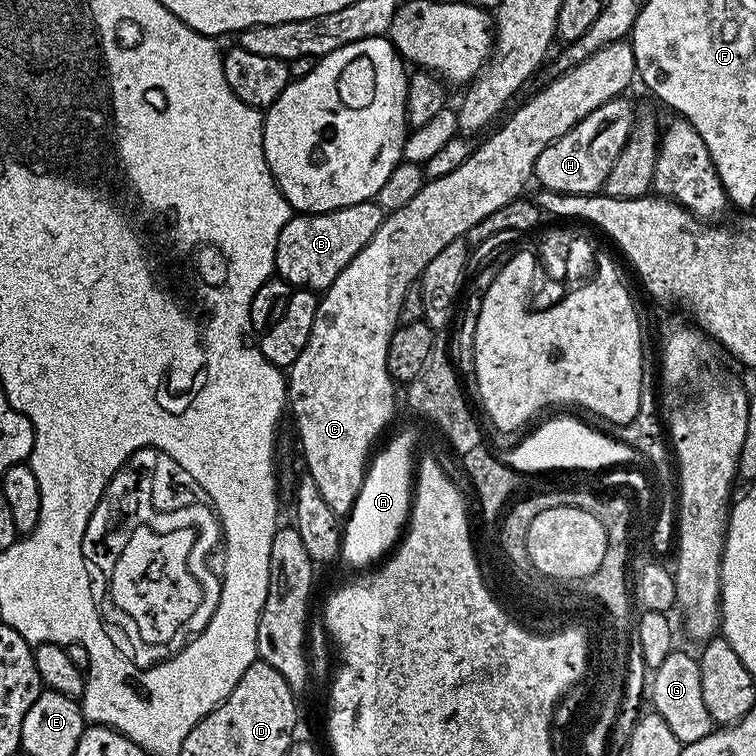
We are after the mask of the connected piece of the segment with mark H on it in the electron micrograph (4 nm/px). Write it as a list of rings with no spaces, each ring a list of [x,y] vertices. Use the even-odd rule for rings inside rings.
[[[604,105],[598,106],[596,120],[582,118],[553,144],[546,145],[536,159],[535,183],[540,183],[538,185],[541,189],[564,192],[566,195],[599,193],[610,174],[610,166],[614,166],[615,160],[612,156],[618,158],[622,146],[632,132],[631,123],[616,124],[617,114],[615,107],[608,110]]]

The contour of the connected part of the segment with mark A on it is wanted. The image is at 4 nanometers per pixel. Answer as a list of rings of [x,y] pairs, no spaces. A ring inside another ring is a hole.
[[[402,430],[380,452],[378,450],[369,463],[363,485],[359,490],[359,496],[355,500],[355,506],[345,519],[341,535],[341,561],[344,560],[354,568],[360,568],[356,570],[365,569],[375,563],[374,560],[382,553],[382,555],[385,555],[399,539],[402,525],[407,521],[411,511],[411,497],[414,492],[412,481],[414,460],[412,464],[412,456],[417,440],[418,434],[416,431]]]

